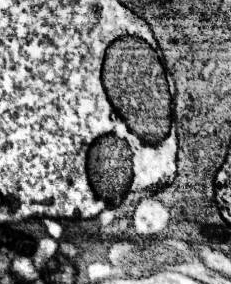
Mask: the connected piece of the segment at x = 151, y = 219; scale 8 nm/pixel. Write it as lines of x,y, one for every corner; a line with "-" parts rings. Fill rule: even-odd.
153,196
141,198
133,214
133,228
141,238
163,236
169,226
169,210

